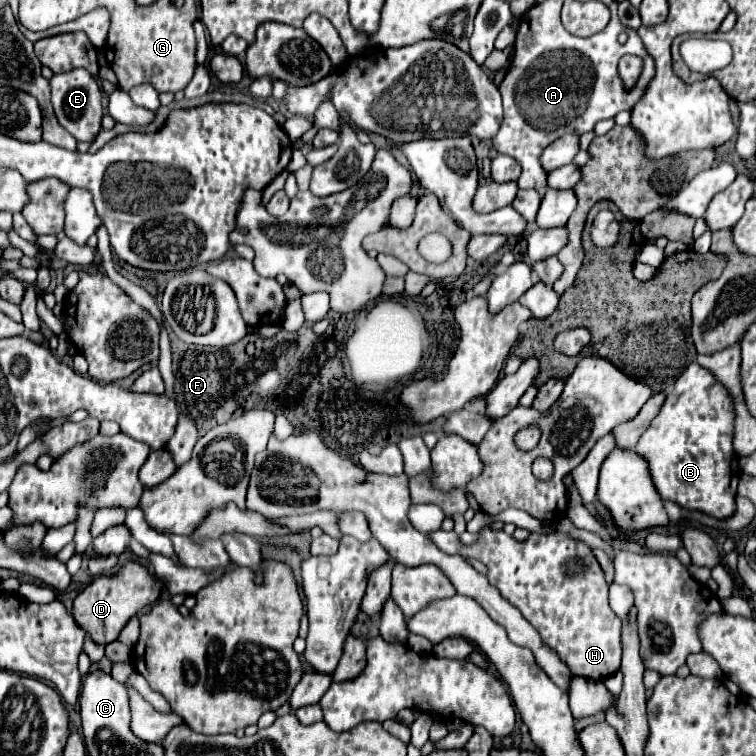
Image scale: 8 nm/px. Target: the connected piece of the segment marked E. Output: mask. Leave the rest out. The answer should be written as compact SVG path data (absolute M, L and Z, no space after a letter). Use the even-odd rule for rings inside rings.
M74 69L68 73L54 75L50 79L52 87L52 105L60 125L76 139L76 141L94 141L102 129L102 89L96 79L86 69Z

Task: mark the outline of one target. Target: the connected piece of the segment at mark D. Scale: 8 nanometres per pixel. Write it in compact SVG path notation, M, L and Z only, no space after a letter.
M128 561L118 575L96 577L88 587L84 587L72 603L72 617L94 643L108 645L118 639L120 631L130 621L130 617L134 617L142 607L158 601L160 589L160 579L152 577L148 569L138 561Z

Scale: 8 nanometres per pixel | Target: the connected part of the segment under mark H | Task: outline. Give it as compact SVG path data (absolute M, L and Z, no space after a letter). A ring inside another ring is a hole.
M490 523L478 531L478 541L472 545L462 545L454 531L438 529L426 537L448 555L466 555L482 561L488 567L488 581L538 629L544 643L558 651L572 673L600 681L620 669L622 623L608 605L604 573L586 543L574 541L564 533L532 533L528 541L520 543L502 529L492 529Z

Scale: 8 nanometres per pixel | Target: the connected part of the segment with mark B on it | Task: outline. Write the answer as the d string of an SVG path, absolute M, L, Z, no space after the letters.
M696 363L680 375L674 387L666 393L660 413L654 417L650 429L640 437L634 451L648 461L652 483L656 485L662 501L674 501L684 509L700 511L716 519L728 519L736 513L734 499L740 473L738 457L732 447L732 399L726 389Z

